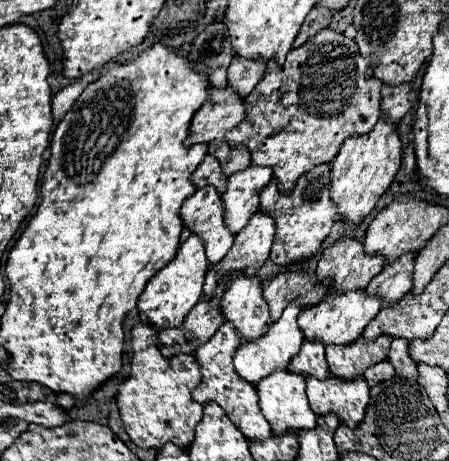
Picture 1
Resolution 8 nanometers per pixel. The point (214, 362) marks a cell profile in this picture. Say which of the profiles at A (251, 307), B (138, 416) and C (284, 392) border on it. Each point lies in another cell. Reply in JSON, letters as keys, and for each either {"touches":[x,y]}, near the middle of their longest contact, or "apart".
{"A":{"touches":[235,328]},"B":{"touches":[199,381]},"C":{"touches":[262,411]}}

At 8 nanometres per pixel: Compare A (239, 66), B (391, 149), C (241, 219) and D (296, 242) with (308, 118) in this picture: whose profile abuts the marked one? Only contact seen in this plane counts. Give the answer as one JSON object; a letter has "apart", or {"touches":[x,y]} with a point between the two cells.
{"A":{"touches":[259,81]},"B":{"touches":[354,134]},"C":{"touches":[263,165]},"D":{"touches":[297,179]}}

